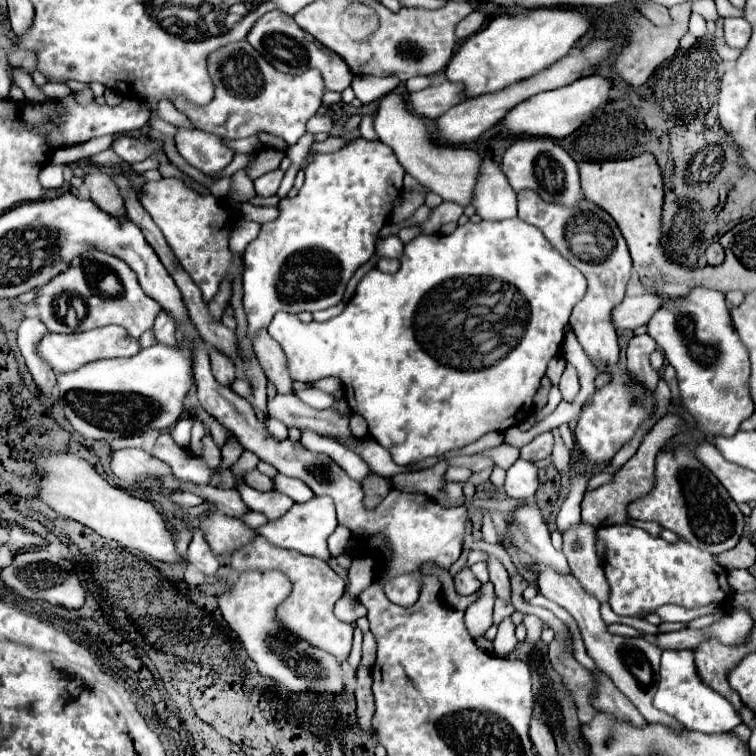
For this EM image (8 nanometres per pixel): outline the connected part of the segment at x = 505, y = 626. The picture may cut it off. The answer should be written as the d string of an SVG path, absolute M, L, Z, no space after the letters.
M505 618L501 624L499 624L499 632L497 632L497 638L493 640L495 644L495 652L501 656L501 654L507 654L515 648L517 644L517 638L515 638L515 626L511 622L511 618Z

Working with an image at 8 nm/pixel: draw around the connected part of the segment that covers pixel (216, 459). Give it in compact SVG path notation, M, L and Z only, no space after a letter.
M209 434L203 436L201 444L203 444L203 446L201 446L199 452L193 452L193 450L189 450L189 448L187 448L187 452L189 452L191 456L199 456L201 460L205 460L209 468L217 468L217 466L221 464L221 450L213 444L213 440L211 440Z

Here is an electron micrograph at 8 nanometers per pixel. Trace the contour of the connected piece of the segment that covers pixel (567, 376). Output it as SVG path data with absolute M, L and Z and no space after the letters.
M567 364L565 372L559 380L559 390L563 394L563 400L567 400L567 402L573 402L577 392L579 392L579 376L577 376L577 370L571 364Z

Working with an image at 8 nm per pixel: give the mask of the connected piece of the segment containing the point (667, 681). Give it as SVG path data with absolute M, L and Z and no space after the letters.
M677 650L677 652L662 652L659 668L659 690L653 700L655 708L667 712L675 720L679 720L687 730L697 730L705 734L723 734L733 730L741 724L741 716L733 710L733 706L717 692L705 688L701 684L691 650Z

